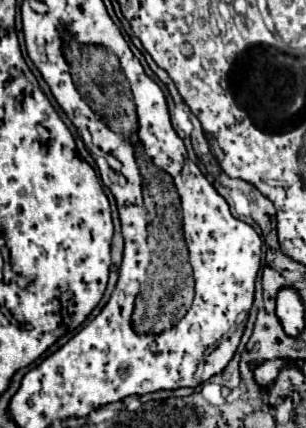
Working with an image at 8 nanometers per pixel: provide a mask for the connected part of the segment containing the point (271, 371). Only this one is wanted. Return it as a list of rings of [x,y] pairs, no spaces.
[[[265,361],[265,363],[257,365],[257,369],[255,369],[257,383],[267,387],[271,381],[275,381],[275,377],[283,365],[285,365],[285,361]]]

